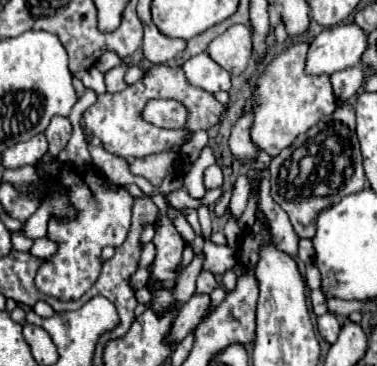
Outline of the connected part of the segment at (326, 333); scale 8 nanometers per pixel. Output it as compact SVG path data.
M327 312L327 314L323 314L323 316L317 318L317 330L319 330L319 334L321 334L329 344L333 344L333 342L337 340L337 334L339 334L339 330L341 330L341 324L339 324L339 320L335 318L335 314Z

